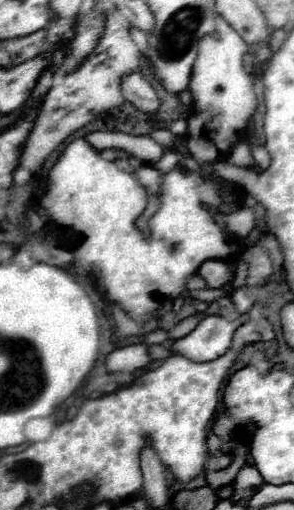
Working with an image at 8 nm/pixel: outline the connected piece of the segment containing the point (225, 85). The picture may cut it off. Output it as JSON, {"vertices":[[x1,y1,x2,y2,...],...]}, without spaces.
{"vertices":[[216,21,218,37,204,37,198,43,198,57,192,67,192,79,188,89,194,97,194,113,188,117,186,147,198,163,210,165,220,155,228,153,238,141,238,133,248,125,248,119,256,111,254,77,244,67,244,55,252,49,234,33,224,21]]}

